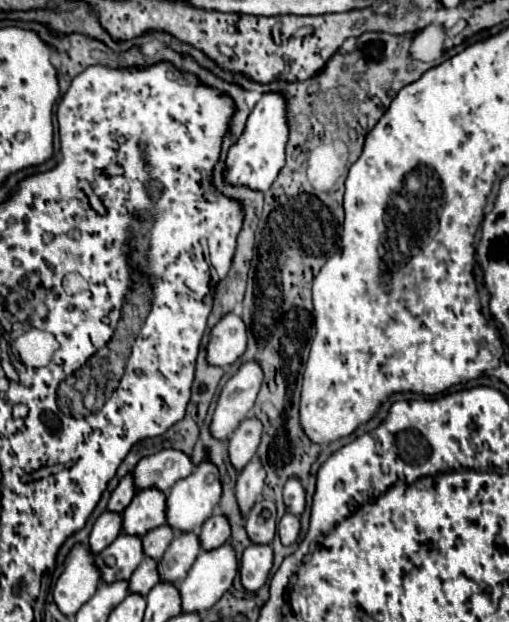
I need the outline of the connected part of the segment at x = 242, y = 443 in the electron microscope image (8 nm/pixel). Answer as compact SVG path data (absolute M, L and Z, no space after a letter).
M248 416L238 424L238 430L234 430L234 434L230 436L228 446L230 462L234 464L236 470L244 468L248 460L256 454L260 438L262 438L262 424L258 422L258 418Z

